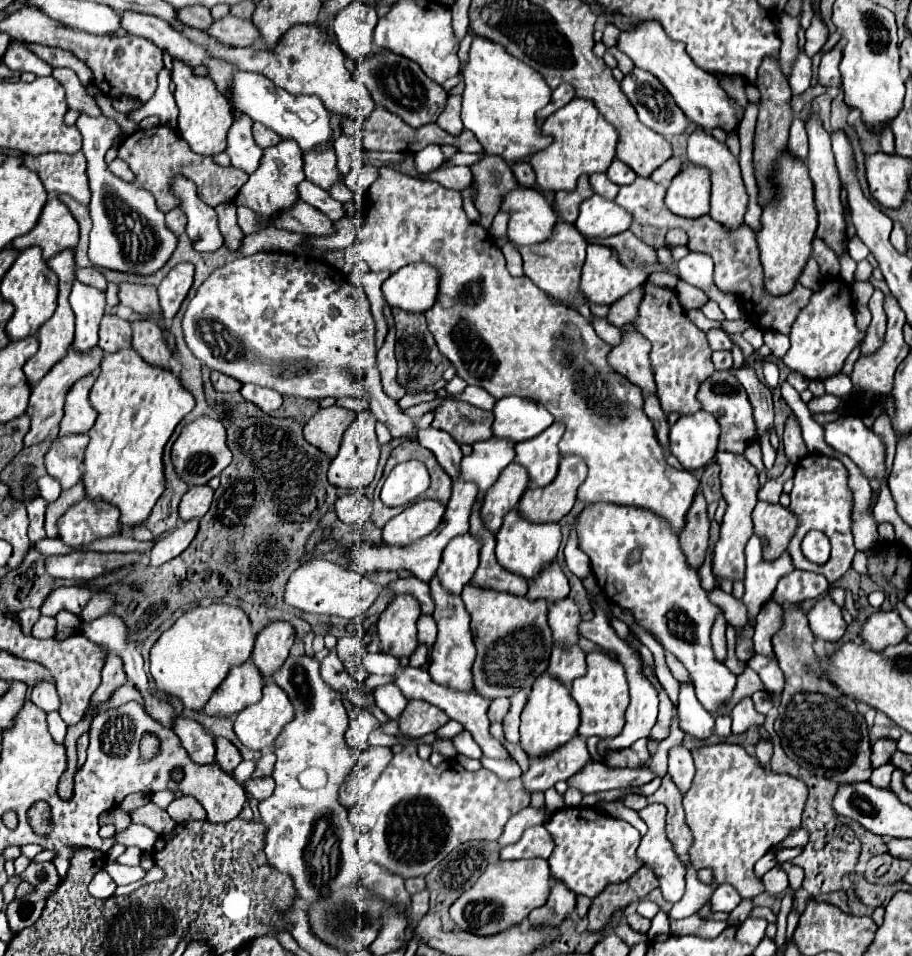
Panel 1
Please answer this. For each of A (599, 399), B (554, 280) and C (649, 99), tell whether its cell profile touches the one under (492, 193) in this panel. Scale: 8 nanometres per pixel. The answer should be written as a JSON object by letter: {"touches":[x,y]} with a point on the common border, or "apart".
{"A":{"touches":[483,228]},"B":"apart","C":"apart"}

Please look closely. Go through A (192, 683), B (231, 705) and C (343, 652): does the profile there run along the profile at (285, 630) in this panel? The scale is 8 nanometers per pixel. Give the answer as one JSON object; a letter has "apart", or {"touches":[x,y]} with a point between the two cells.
{"A":{"touches":[253,646]},"B":{"touches":[257,668]},"C":"apart"}

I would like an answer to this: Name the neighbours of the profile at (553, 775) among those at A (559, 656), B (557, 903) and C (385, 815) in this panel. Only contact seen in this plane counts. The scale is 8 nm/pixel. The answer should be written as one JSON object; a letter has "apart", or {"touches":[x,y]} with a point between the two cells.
{"A":"apart","B":"apart","C":{"touches":[524,785]}}

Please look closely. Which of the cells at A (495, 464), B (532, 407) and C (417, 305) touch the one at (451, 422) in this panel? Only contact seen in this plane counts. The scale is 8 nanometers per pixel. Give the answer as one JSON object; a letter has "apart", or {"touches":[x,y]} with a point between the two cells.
{"A":{"touches":[482,439]},"B":{"touches":[492,422]},"C":"apart"}

